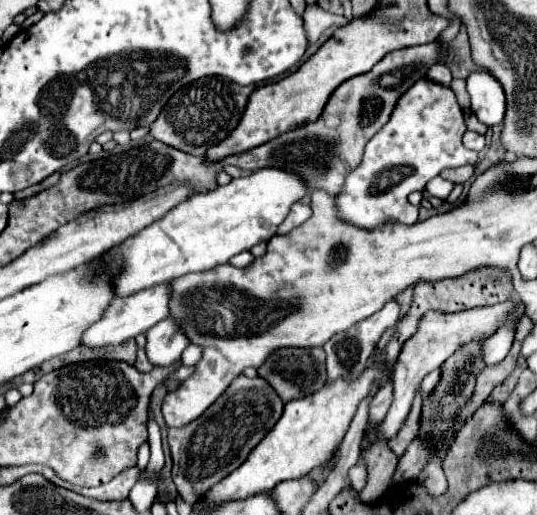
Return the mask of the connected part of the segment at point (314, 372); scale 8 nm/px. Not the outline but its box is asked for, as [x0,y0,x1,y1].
[257,347,327,403]

